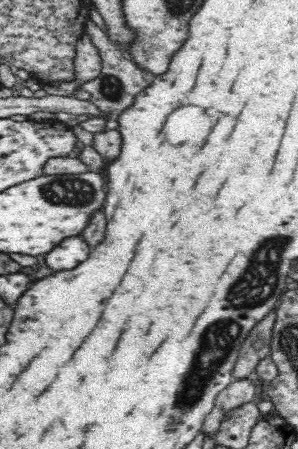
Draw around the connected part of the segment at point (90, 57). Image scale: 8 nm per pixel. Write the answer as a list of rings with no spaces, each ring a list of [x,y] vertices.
[[[84,33],[80,37],[80,41],[78,41],[76,57],[74,57],[74,69],[76,69],[76,77],[74,77],[72,85],[68,81],[58,81],[58,83],[50,83],[50,85],[42,85],[46,89],[46,93],[48,95],[72,97],[76,87],[86,85],[88,81],[94,81],[102,73],[102,55],[94,47],[94,43],[92,43],[88,33]]]

